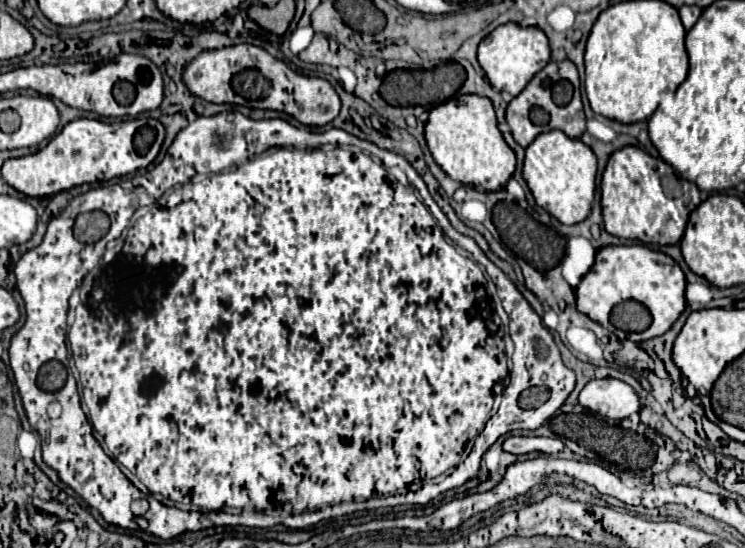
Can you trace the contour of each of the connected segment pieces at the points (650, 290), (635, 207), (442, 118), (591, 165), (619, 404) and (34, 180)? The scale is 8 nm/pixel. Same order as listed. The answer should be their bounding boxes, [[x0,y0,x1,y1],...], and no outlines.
[[576,243,686,341],[602,147,700,245],[426,95,516,191],[522,131,596,225],[578,379,640,419],[2,119,166,197]]

